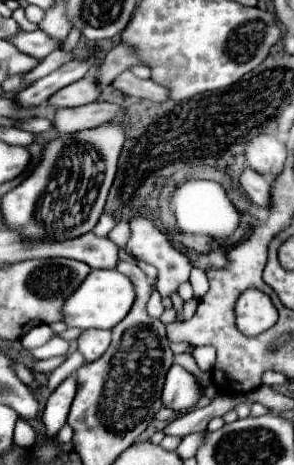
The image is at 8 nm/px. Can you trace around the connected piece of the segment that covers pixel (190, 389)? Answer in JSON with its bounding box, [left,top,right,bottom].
[163,364,201,412]

